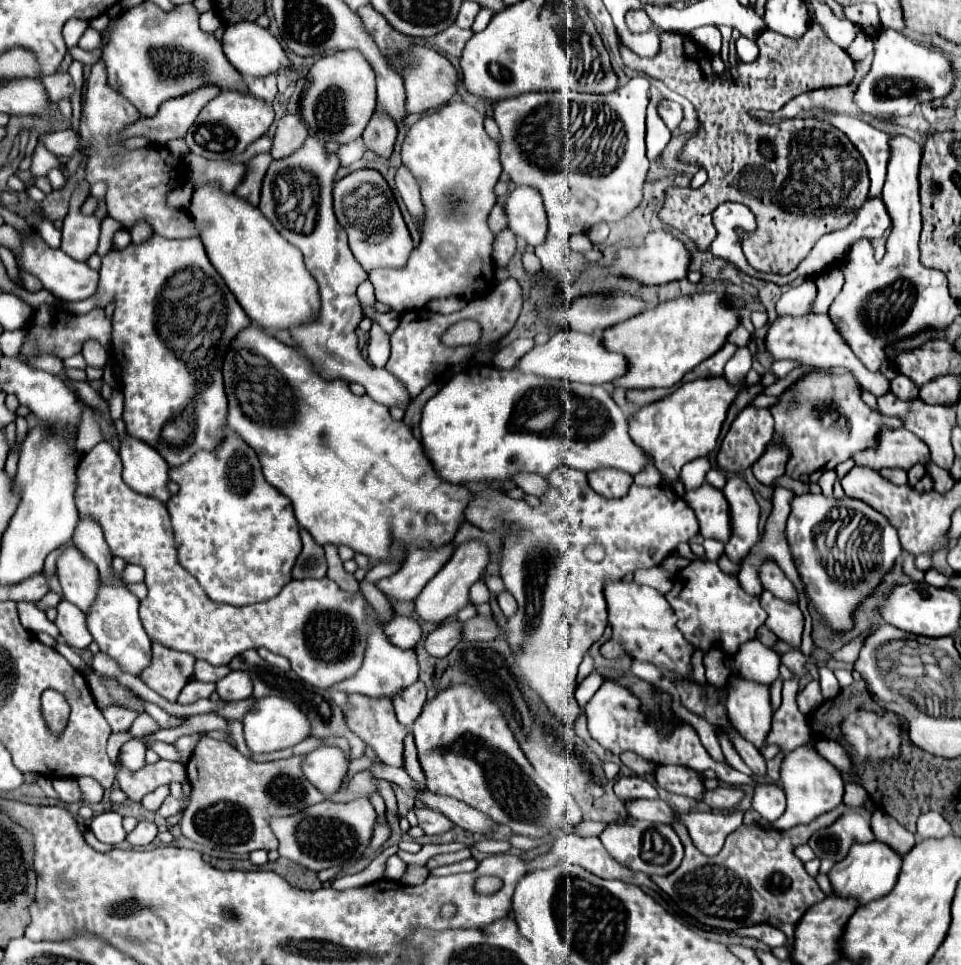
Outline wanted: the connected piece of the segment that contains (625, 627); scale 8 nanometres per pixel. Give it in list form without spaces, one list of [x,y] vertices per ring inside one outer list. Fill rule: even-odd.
[[[611,582],[605,586],[605,598],[613,632],[611,640],[599,648],[603,658],[617,660],[621,656],[633,658],[633,654],[637,654],[637,658],[645,658],[645,662],[653,662],[665,672],[675,672],[687,680],[691,678],[693,646],[681,638],[681,632],[677,630],[677,616],[655,588],[639,586],[635,582]]]

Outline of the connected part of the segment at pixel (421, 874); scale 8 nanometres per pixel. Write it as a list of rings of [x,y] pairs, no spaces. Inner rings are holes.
[[[409,866],[403,882],[405,882],[405,884],[411,884],[411,886],[417,886],[417,884],[425,882],[427,876],[429,876],[429,870],[427,870],[425,866]]]

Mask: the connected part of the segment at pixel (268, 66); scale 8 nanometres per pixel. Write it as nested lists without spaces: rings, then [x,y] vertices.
[[[237,22],[225,28],[223,34],[223,52],[227,56],[227,60],[235,66],[235,70],[239,70],[245,78],[259,78],[259,76],[269,76],[275,74],[281,66],[287,66],[287,54],[283,52],[281,44],[277,42],[277,38],[267,30],[261,28],[255,22]]]

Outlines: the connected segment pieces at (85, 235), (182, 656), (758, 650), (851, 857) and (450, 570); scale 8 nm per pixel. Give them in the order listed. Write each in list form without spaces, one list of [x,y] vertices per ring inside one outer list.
[[[81,184],[71,196],[71,208],[63,222],[63,242],[61,250],[71,258],[87,262],[89,256],[97,250],[99,226],[101,222],[95,216],[83,216],[81,204],[87,198],[87,184]]]
[[[153,642],[153,660],[141,674],[141,680],[169,702],[175,702],[181,688],[191,680],[193,662],[195,658],[191,654]]]
[[[755,638],[753,642],[745,642],[745,646],[733,654],[731,668],[749,680],[769,686],[775,678],[779,678],[779,654]]]
[[[875,840],[869,844],[853,844],[847,858],[837,862],[831,868],[831,872],[827,874],[831,888],[833,888],[833,896],[857,898],[859,906],[865,906],[877,898],[883,898],[885,894],[889,894],[889,890],[897,882],[897,874],[901,870],[901,860],[903,860],[903,856],[893,852],[883,842]]]
[[[475,540],[461,544],[453,552],[449,562],[427,582],[423,592],[415,598],[415,614],[425,622],[441,624],[443,620],[447,620],[449,616],[457,614],[461,608],[471,604],[469,588],[479,580],[479,576],[483,574],[483,568],[487,566],[487,562],[489,562],[489,552],[487,552],[485,544],[475,542]]]

